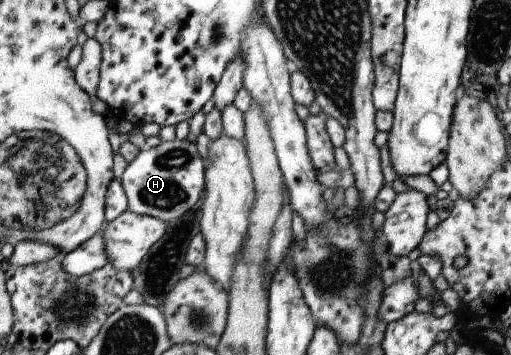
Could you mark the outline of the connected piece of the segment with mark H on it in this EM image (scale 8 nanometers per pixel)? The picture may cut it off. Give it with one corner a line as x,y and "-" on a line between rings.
186,139
161,141
149,150
140,151
135,159
127,164
119,181
130,211
167,223
192,212
192,206
202,197
203,159
198,155
195,143

